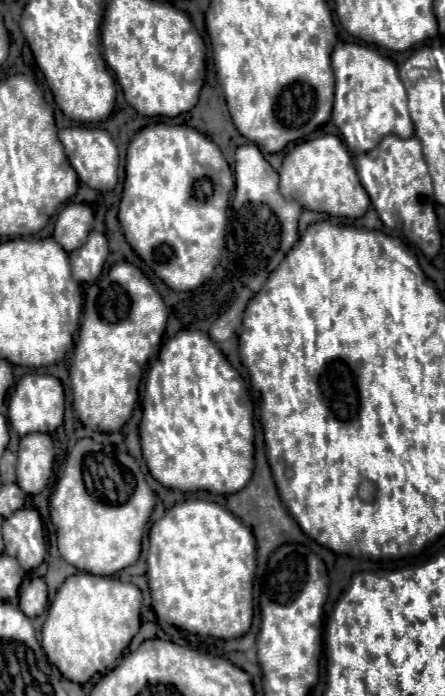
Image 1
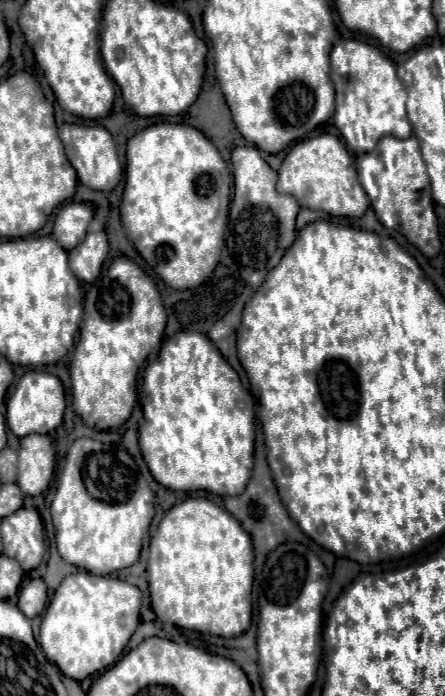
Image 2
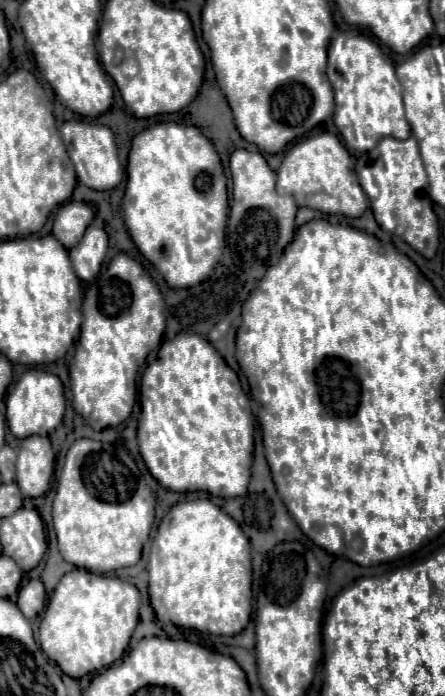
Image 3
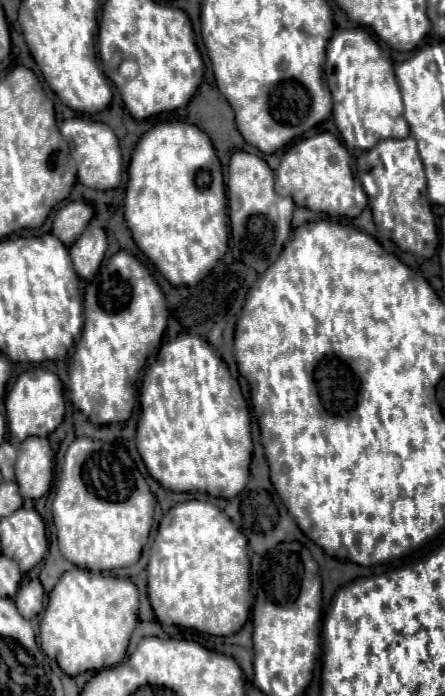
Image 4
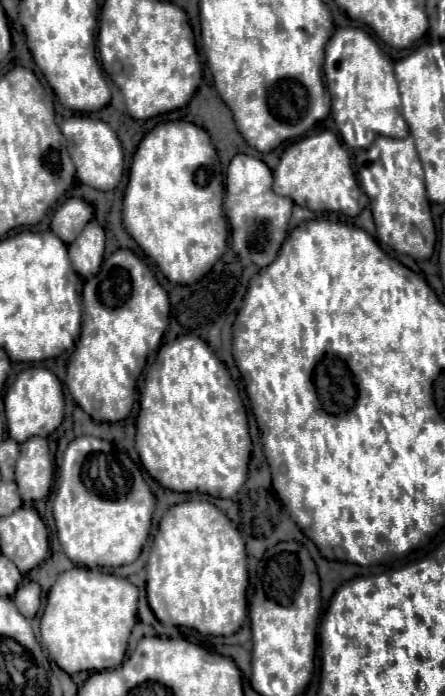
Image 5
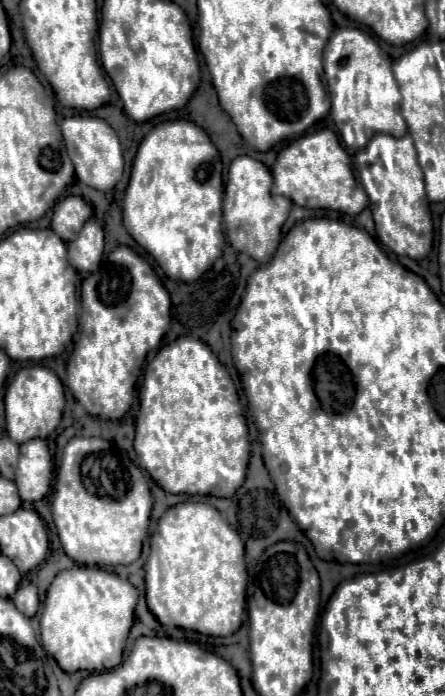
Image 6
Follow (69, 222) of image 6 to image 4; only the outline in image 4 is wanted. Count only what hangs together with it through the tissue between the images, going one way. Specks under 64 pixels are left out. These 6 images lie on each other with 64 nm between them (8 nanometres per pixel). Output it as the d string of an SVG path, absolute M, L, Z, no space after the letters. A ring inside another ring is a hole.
M72 200L56 212L54 224L52 224L52 234L56 238L60 238L64 246L72 246L78 240L80 232L90 222L92 214L94 214L94 210L88 202Z

